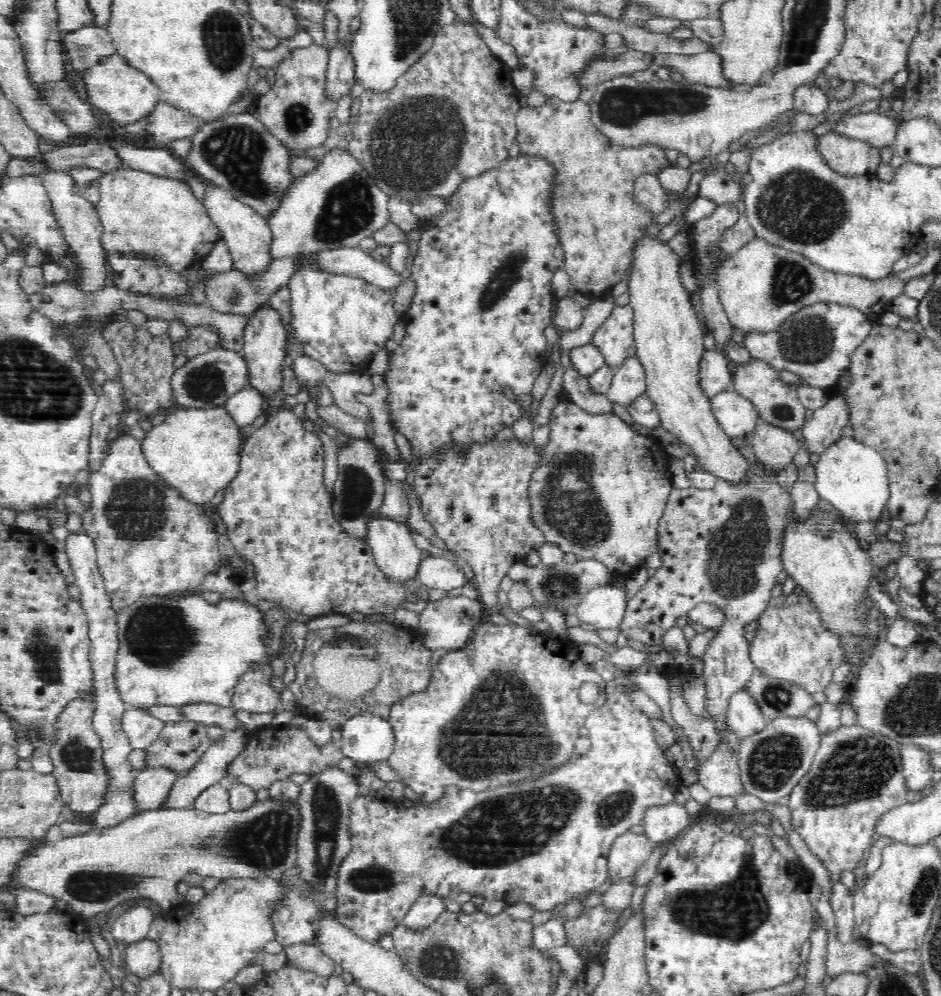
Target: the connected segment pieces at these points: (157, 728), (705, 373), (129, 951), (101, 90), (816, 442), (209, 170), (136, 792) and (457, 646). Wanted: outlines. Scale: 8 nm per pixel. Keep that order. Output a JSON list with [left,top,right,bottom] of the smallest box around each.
[[122,709,165,750],[700,351,732,397],[122,938,161,979],[81,54,159,125],[801,394,850,453],[182,111,294,218],[131,768,175,812],[419,596,485,652]]

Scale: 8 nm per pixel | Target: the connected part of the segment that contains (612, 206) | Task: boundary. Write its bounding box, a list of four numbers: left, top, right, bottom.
[516,96,674,298]

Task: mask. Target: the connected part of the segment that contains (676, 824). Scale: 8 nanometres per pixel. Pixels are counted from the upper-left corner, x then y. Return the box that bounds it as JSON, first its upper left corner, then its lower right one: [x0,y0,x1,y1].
[642,802,691,844]

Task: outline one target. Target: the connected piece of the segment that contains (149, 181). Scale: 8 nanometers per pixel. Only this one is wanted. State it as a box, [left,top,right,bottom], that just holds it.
[95,168,221,271]

